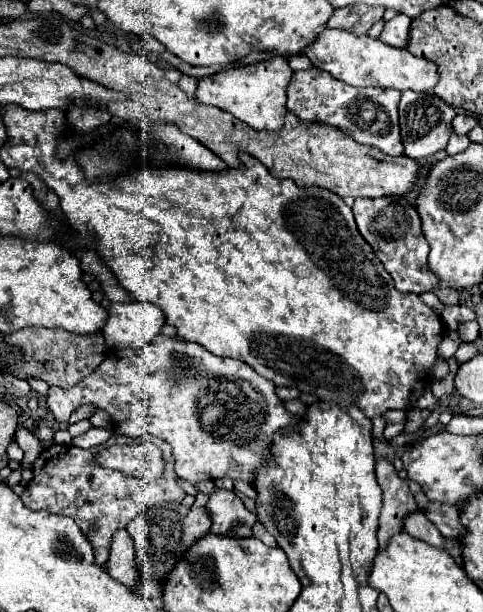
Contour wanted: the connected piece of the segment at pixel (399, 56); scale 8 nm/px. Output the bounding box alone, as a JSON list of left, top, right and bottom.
[303,29,437,91]

